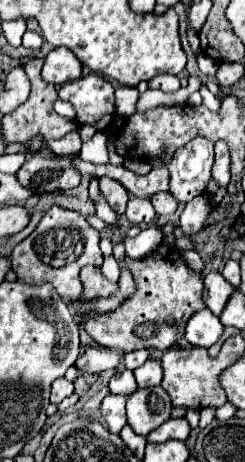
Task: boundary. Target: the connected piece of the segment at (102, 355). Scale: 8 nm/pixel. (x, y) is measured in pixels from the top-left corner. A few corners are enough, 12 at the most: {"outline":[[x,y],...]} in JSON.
{"outline":[[86,350],[78,358],[80,372],[114,370],[120,356],[114,350]]}

